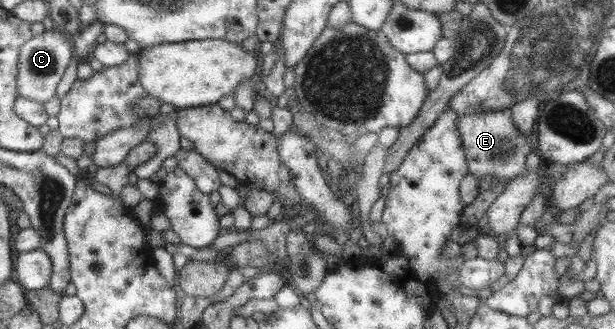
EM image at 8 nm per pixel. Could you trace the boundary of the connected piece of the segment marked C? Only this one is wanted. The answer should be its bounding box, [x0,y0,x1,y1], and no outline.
[16,29,72,104]

